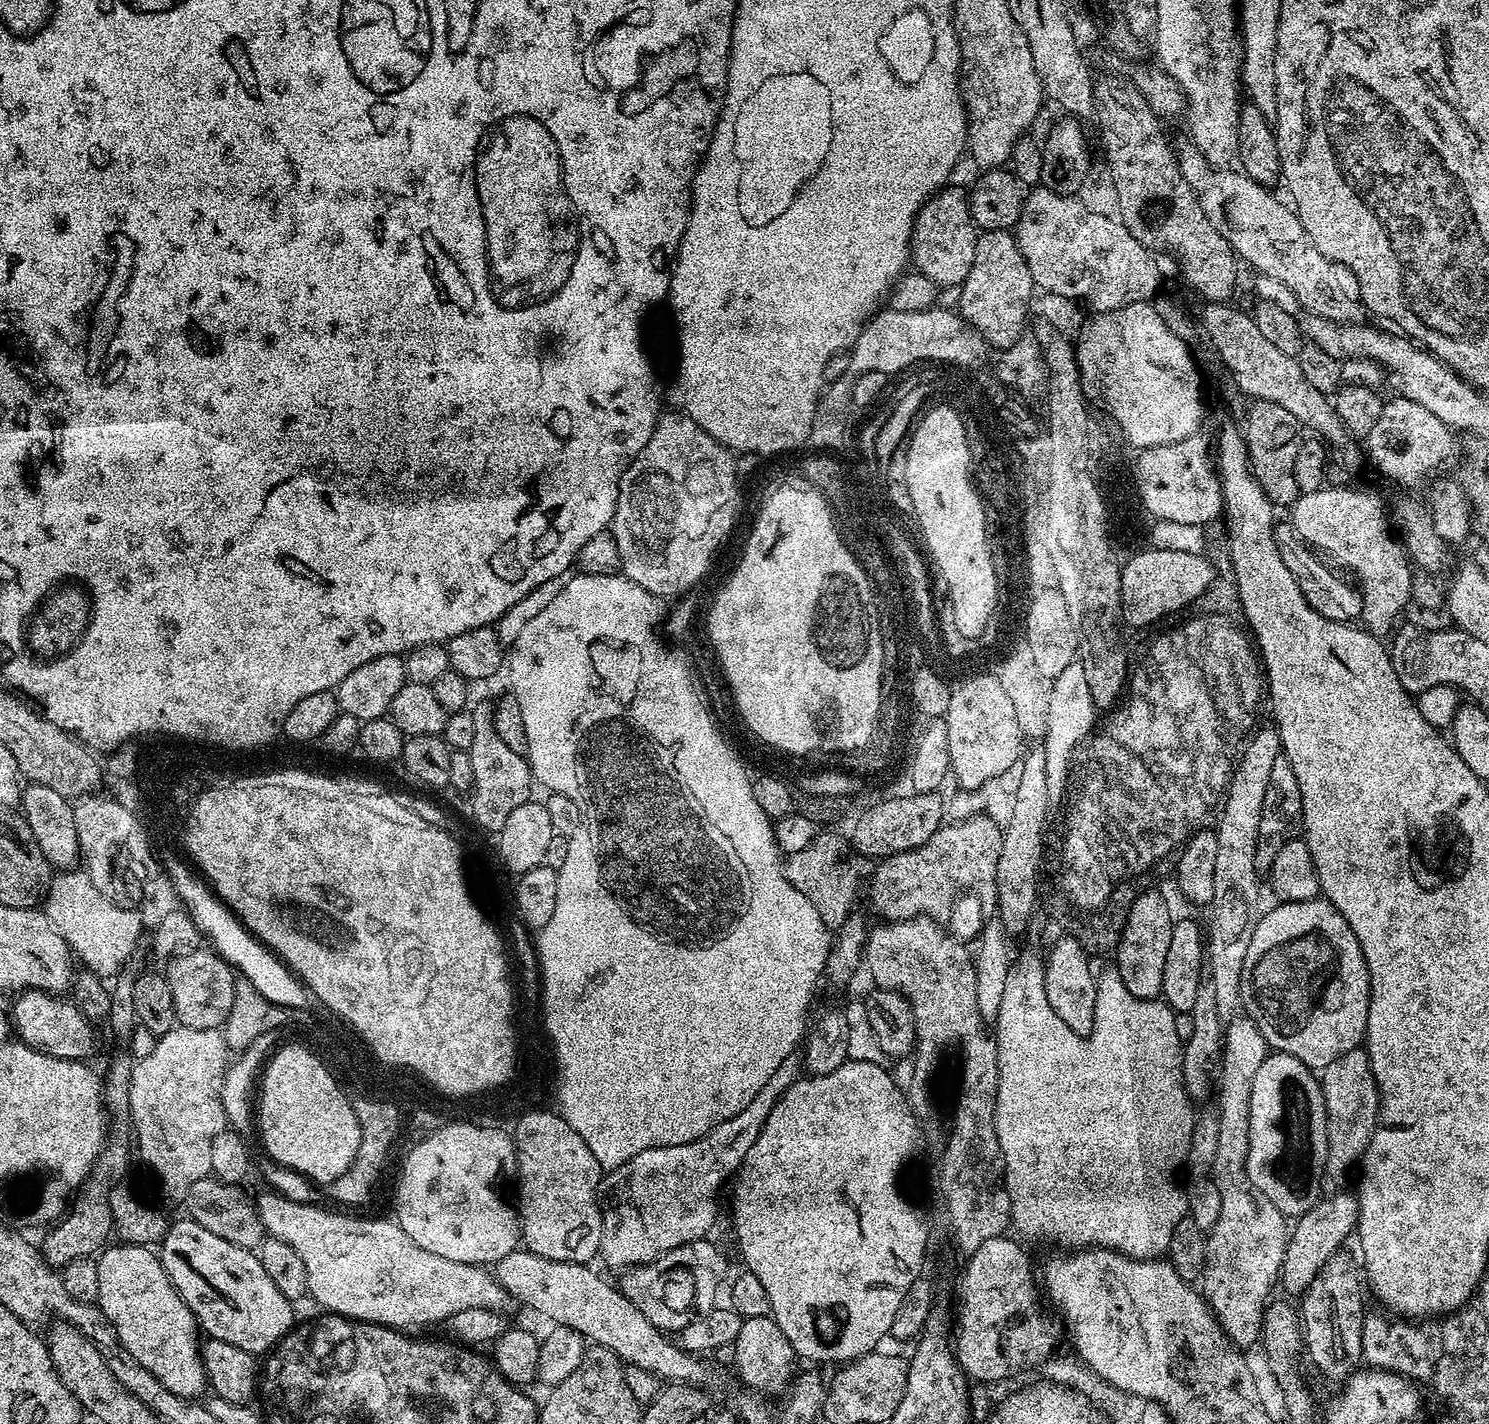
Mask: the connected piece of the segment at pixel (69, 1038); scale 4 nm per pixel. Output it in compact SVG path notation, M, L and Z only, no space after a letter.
M28 989L21 993L15 1000L14 1008L10 1010L10 1018L13 1029L19 1034L17 1036L21 1043L30 1048L38 1049L48 1056L58 1057L60 1060L79 1060L89 1059L88 1056L95 1050L98 1044L98 1036L93 1021L85 1018L77 1005L69 999L52 995L51 993Z

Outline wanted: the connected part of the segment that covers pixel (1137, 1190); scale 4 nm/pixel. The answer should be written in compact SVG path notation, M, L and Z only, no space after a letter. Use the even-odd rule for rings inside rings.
M1022 948L1015 953L1009 974L1006 975L1002 1004L994 1023L998 1080L992 1121L998 1134L999 1155L1002 1157L1002 1183L1010 1194L1012 1224L1021 1232L1021 1237L1037 1236L1040 1240L1053 1240L1056 1244L1065 1244L1068 1250L1112 1248L1124 1256L1131 1256L1133 1260L1155 1260L1167 1253L1174 1226L1178 1226L1178 1222L1188 1212L1188 1198L1185 1189L1178 1186L1178 1176L1168 1176L1172 1160L1148 1160L1148 1152L1144 1152L1144 1020L1156 1020L1156 1005L1159 1001L1134 998L1134 994L1126 990L1126 982L1122 982L1119 970L1115 966L1108 966L1104 973L1101 971L1096 977L1094 1030L1089 1036L1079 1036L1070 1030L1070 1026L1066 1026L1066 1022L1062 1022L1062 1018L1058 1018L1058 1014L1054 1014L1054 1010L1050 1010L1044 975L1036 972L1036 956Z

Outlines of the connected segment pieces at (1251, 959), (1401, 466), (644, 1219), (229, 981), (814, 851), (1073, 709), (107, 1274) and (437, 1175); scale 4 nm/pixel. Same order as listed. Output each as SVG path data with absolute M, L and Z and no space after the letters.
M1317 898L1293 904L1280 902L1275 906L1277 908L1269 907L1261 916L1258 926L1254 930L1254 938L1250 938L1250 950L1246 950L1246 958L1242 966L1240 1002L1241 1005L1246 1006L1247 1015L1251 1016L1253 1022L1258 1026L1258 1030L1262 1030L1262 1038L1266 1038L1269 1049L1290 1054L1310 1069L1322 1070L1326 1066L1330 1066L1330 1062L1334 1062L1334 1058L1342 1058L1342 1054L1350 1054L1350 1050L1364 1044L1366 1018L1370 1006L1370 978L1368 977L1366 958L1362 954L1362 946L1358 946L1358 938L1354 938L1354 930L1350 930L1350 926L1346 922L1346 918L1342 918L1342 914L1338 914L1338 910L1327 900Z
M1397 394L1392 398L1383 405L1381 416L1366 437L1366 456L1386 479L1396 484L1420 484L1451 454L1453 433L1441 418L1417 402Z
M799 1055L788 1056L742 1114L734 1114L734 1118L714 1126L702 1138L678 1146L642 1150L642 1154L634 1154L622 1166L611 1169L602 1180L603 1187L608 1187L603 1209L604 1237L600 1243L602 1260L604 1256L610 1267L627 1270L657 1260L683 1244L705 1239L716 1220L720 1187L733 1179L750 1146L758 1140L762 1126L766 1126L770 1110L804 1071L805 1061Z
M197 947L191 952L182 952L175 955L168 963L166 979L171 986L174 995L177 1023L183 1028L205 1031L207 1029L219 1029L228 1020L230 1008L233 1006L234 990L236 989L235 969L213 949Z
M818 834L808 846L791 853L783 861L782 867L790 886L794 886L794 890L806 894L806 898L810 898L814 910L818 910L818 918L822 918L822 922L830 930L836 930L853 911L852 899L856 896L858 876L844 871L844 868L836 865L831 849L832 844L827 835Z
M1073 662L1057 674L1052 682L1047 714L1049 731L1042 739L1046 758L1046 790L1048 791L1048 799L1052 802L1056 802L1064 796L1064 787L1068 784L1068 763L1072 760L1072 751L1080 743L1083 745L1093 735L1094 729L1097 727L1098 709L1090 686L1086 682L1088 675L1089 671L1084 668L1083 663Z
M123 1242L114 1244L105 1247L96 1260L98 1266L96 1304L100 1313L108 1319L127 1352L139 1364L146 1366L146 1370L150 1370L150 1374L154 1374L154 1378L158 1378L162 1386L166 1386L166 1390L178 1394L183 1400L195 1401L203 1397L200 1395L208 1388L208 1376L204 1373L202 1340L198 1335L195 1314L188 1309L186 1302L170 1282L166 1270L160 1265L159 1255L151 1247Z
M483 1124L478 1128L448 1128L434 1136L426 1144L420 1145L416 1152L406 1152L400 1177L396 1180L395 1223L422 1250L450 1258L450 1262L494 1266L506 1254L517 1251L522 1240L520 1218L515 1207L512 1208L500 1197L496 1189L496 1179L504 1172L508 1160L516 1158L516 1146L511 1135L495 1126L487 1131Z

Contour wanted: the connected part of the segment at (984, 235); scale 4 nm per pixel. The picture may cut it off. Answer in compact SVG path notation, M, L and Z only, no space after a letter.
M1008 230L981 231L976 237L974 250L974 266L970 266L970 274L966 274L964 283L960 285L961 294L958 299L958 312L973 330L987 340L993 349L1000 350L998 338L994 334L984 333L984 326L976 320L990 320L998 324L1014 326L1020 318L1020 312L1027 312L1032 305L1034 285L1032 275L1026 266L1026 258L1022 258L1022 250L1018 246L1015 235Z

